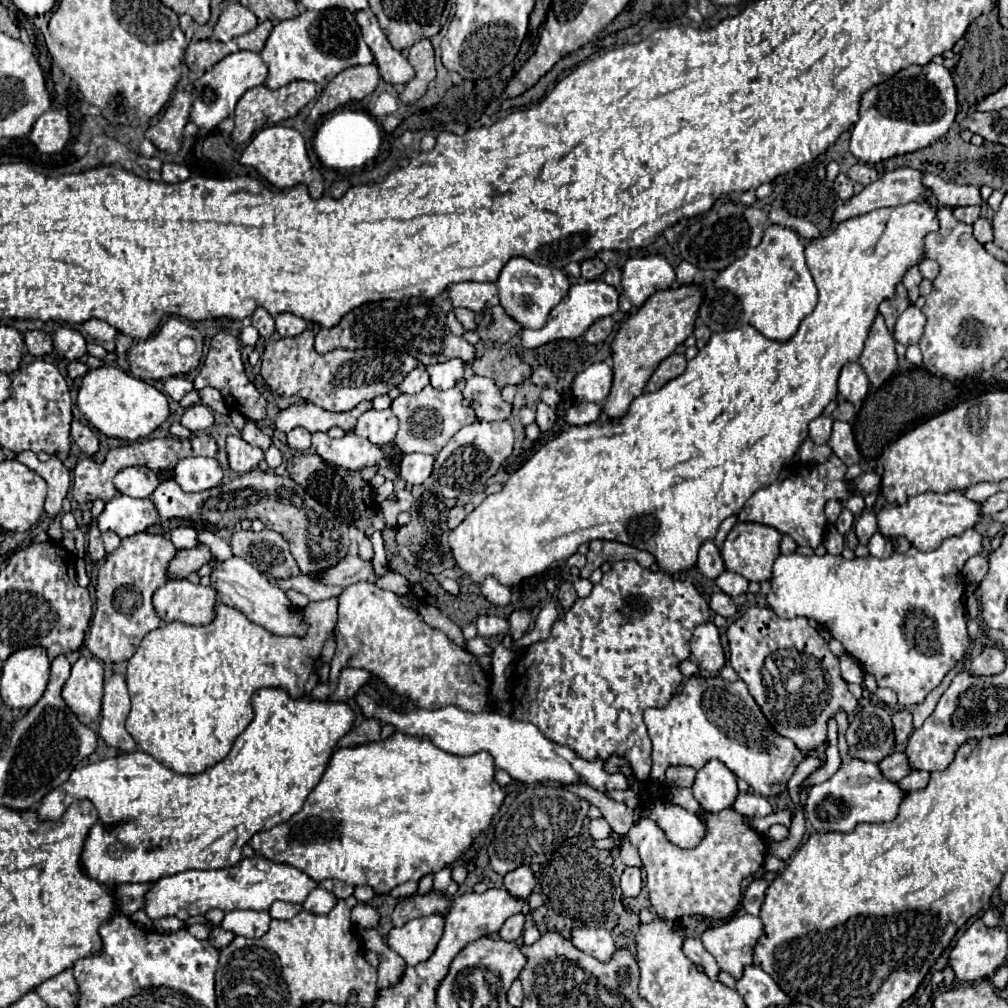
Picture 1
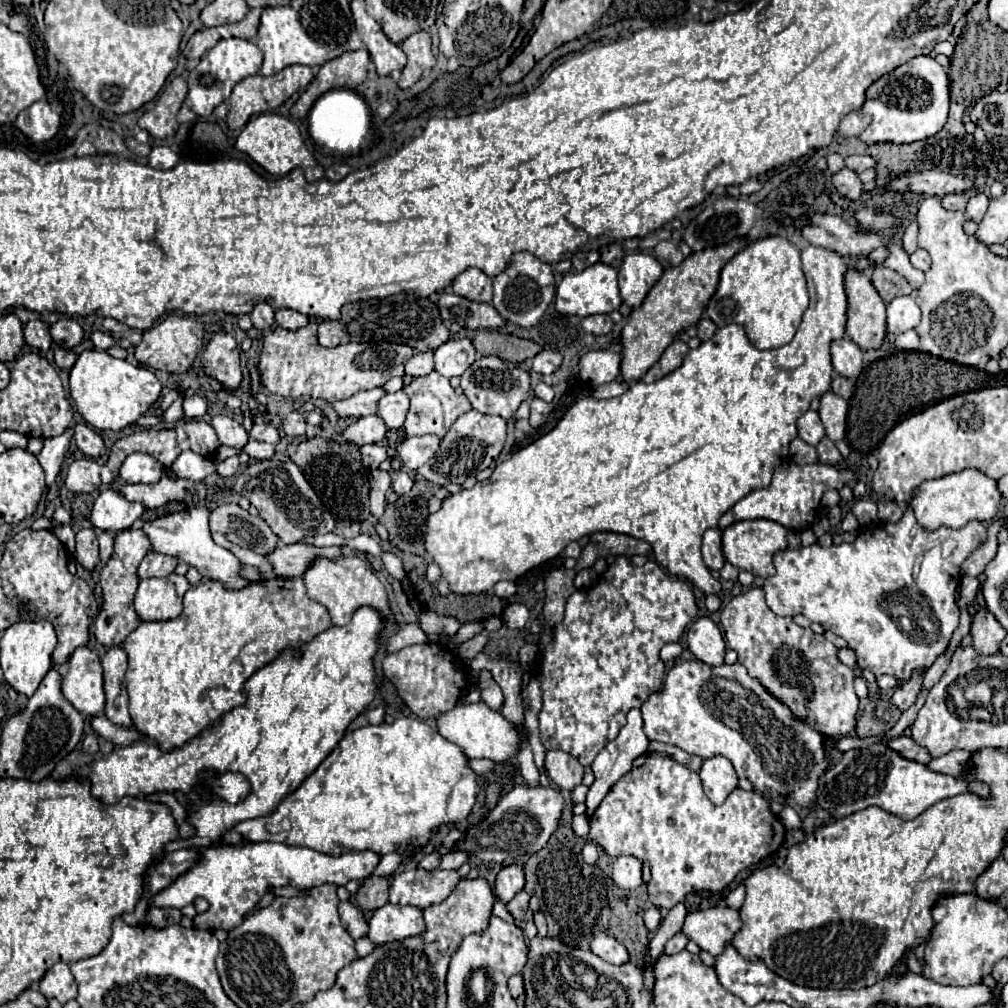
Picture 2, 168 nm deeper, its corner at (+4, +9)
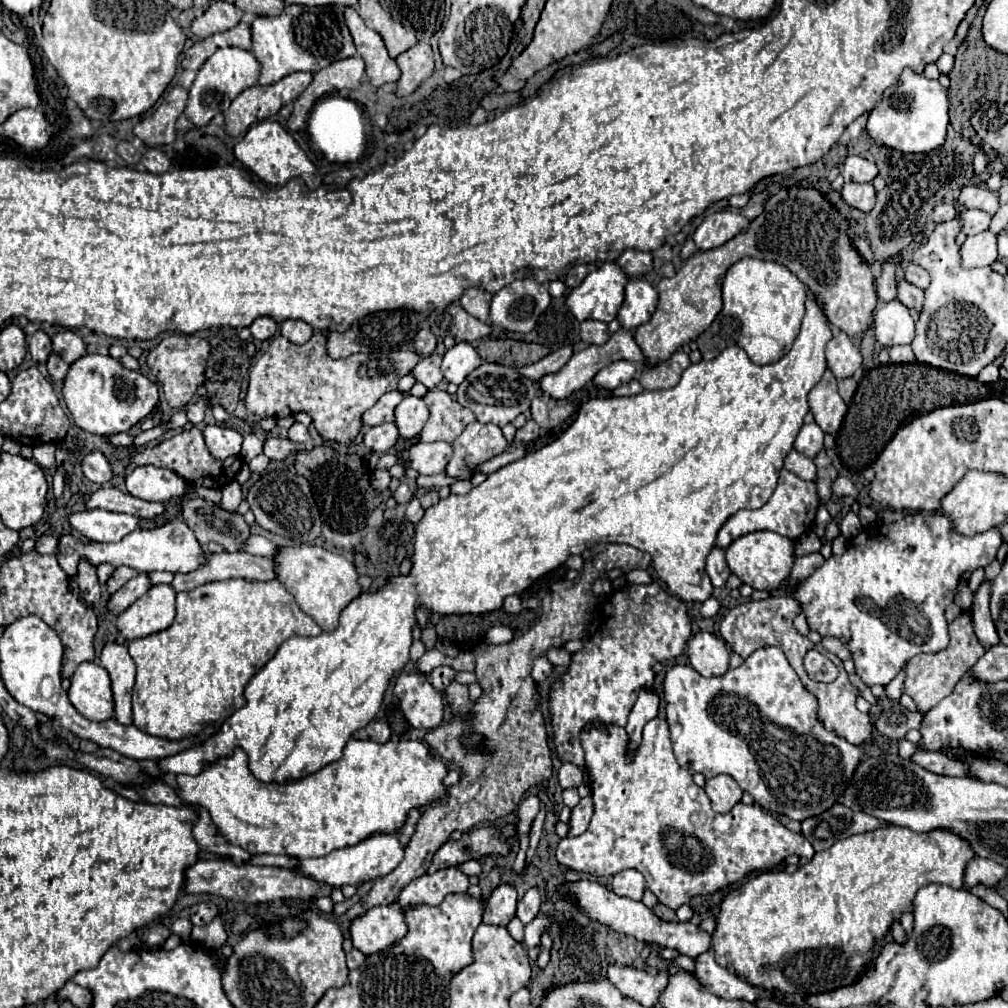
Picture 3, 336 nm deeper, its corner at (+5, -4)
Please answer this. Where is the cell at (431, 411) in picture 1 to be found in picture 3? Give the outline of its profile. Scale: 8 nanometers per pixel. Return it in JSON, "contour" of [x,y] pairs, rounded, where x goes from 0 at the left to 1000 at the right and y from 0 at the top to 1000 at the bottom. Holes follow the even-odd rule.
{"contour":[[[428,386],[420,396],[428,410],[416,432],[416,436],[422,439],[428,438],[449,439],[459,430],[459,426],[467,418],[471,418],[471,412],[463,404],[447,396],[447,392],[441,386]]]}

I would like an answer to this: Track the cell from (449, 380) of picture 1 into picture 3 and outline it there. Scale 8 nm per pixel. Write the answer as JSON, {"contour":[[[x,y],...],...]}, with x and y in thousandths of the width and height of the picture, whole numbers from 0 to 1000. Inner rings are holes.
{"contour":[[[453,340],[439,352],[438,368],[445,380],[457,380],[467,368],[471,368],[477,362],[475,350],[467,340]]]}

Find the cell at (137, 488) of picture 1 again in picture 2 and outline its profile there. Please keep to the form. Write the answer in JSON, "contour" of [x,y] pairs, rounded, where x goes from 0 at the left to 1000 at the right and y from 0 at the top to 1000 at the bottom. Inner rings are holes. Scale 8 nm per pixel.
{"contour":[[[129,450],[119,462],[119,474],[125,480],[155,480],[161,472],[161,460],[147,450]]]}

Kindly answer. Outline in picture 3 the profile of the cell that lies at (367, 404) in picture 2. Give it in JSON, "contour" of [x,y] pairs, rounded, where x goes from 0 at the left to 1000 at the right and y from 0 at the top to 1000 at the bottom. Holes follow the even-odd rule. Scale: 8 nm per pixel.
{"contour":[[[396,386],[382,390],[366,408],[360,410],[360,420],[370,424],[370,422],[378,422],[382,418],[390,418],[392,416],[392,404],[398,400],[398,396],[402,394],[402,390],[398,390]]]}

